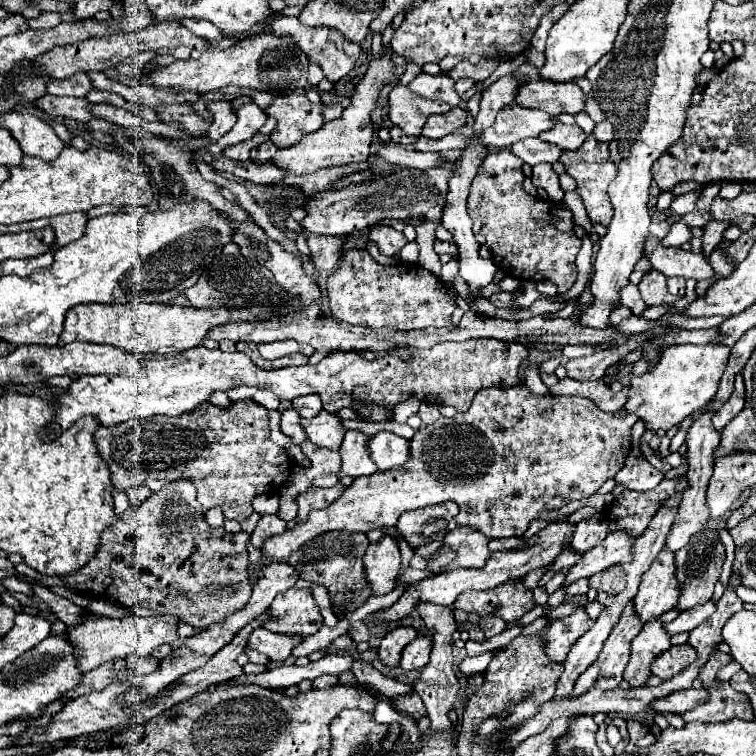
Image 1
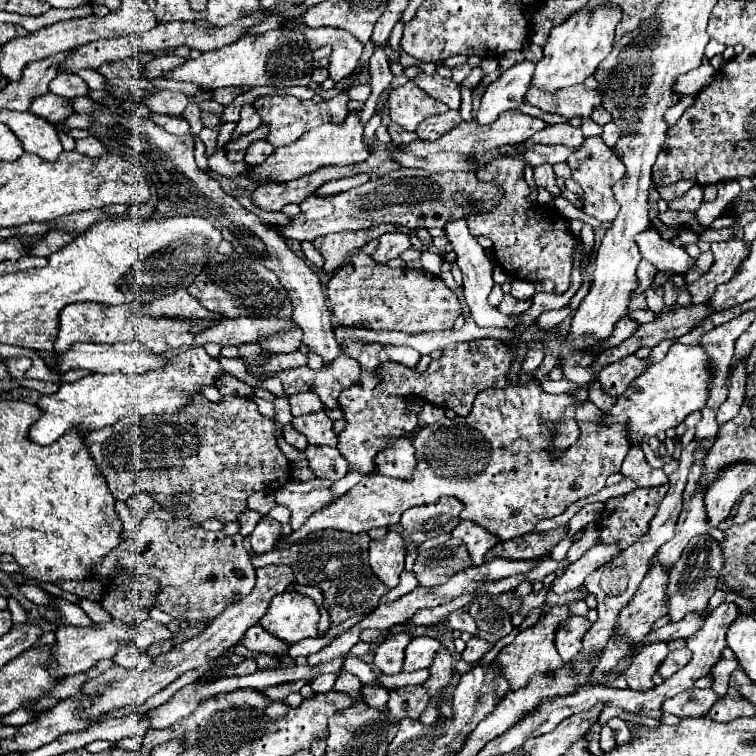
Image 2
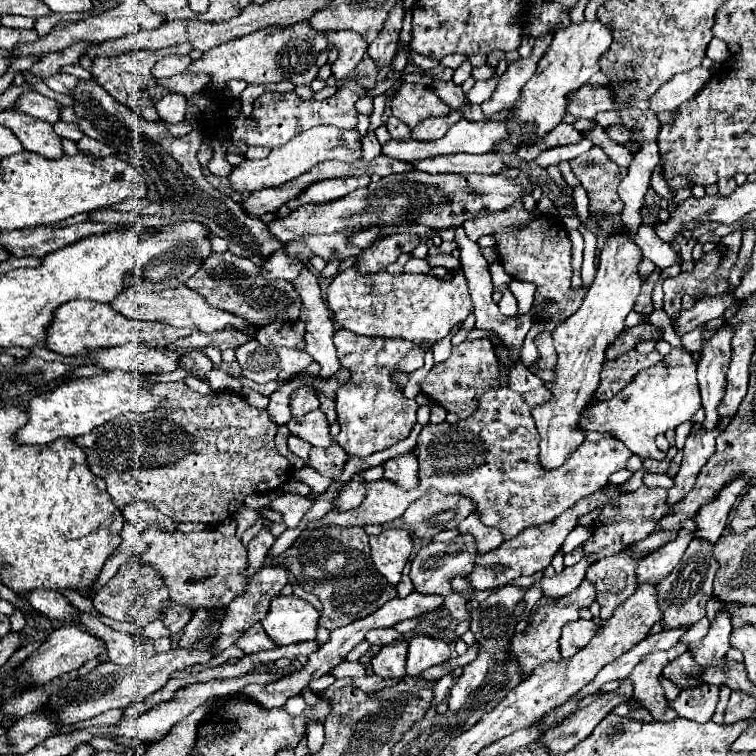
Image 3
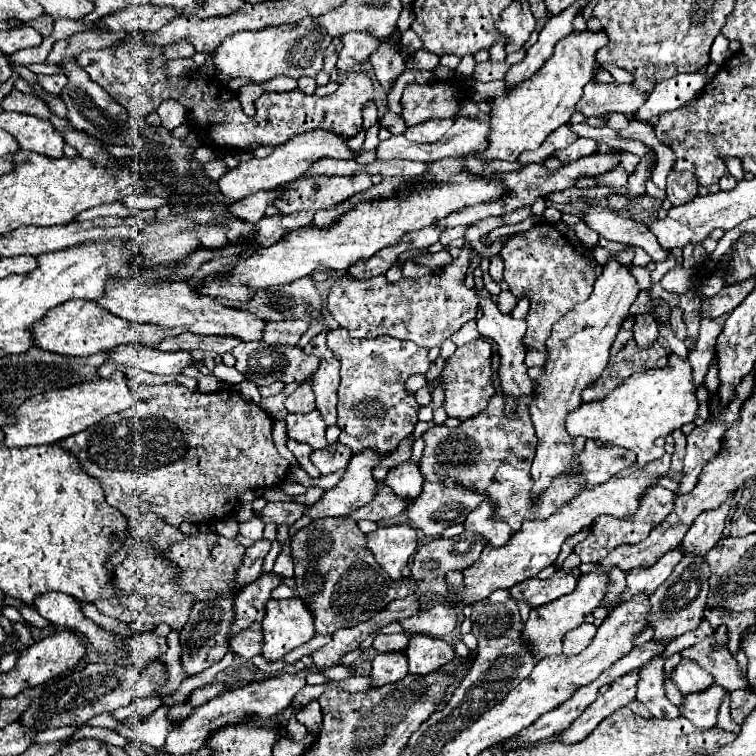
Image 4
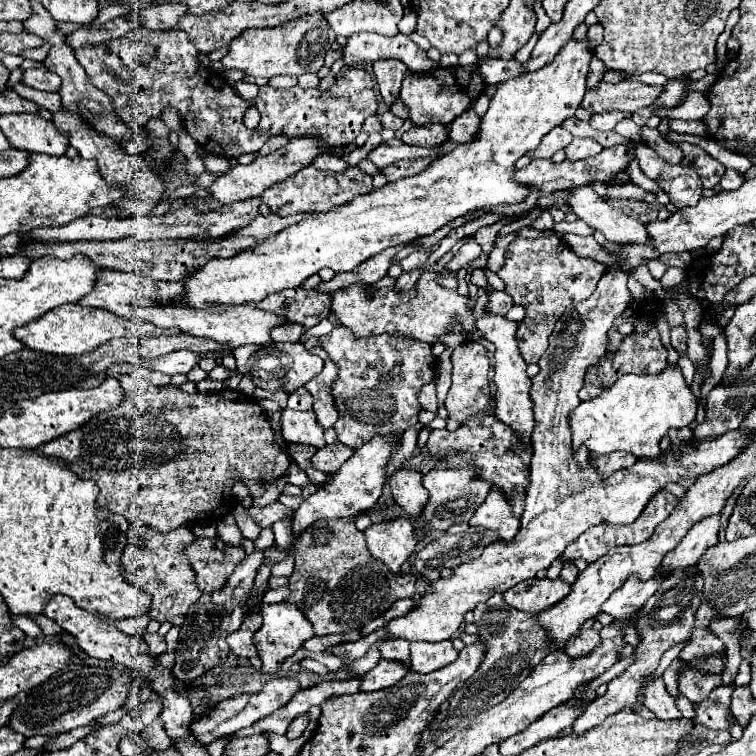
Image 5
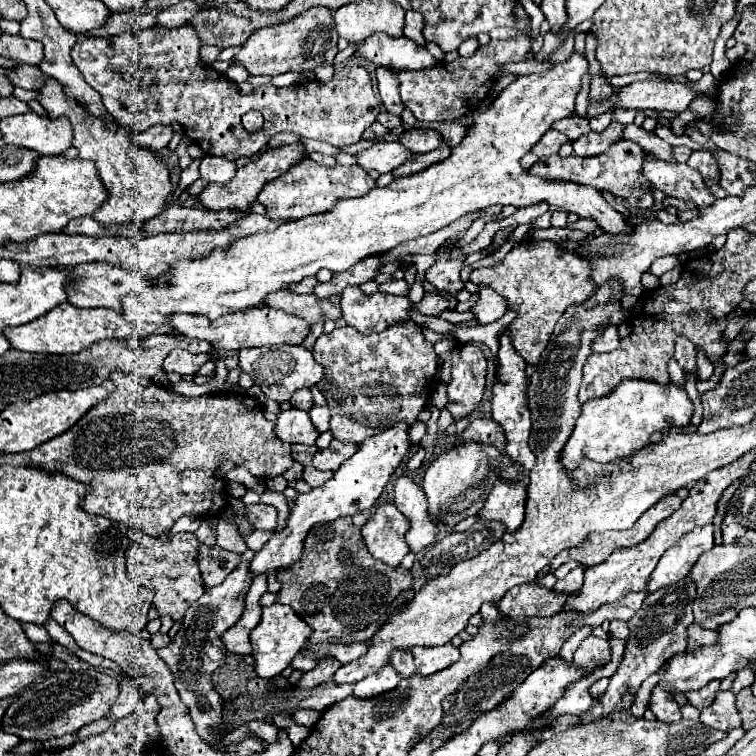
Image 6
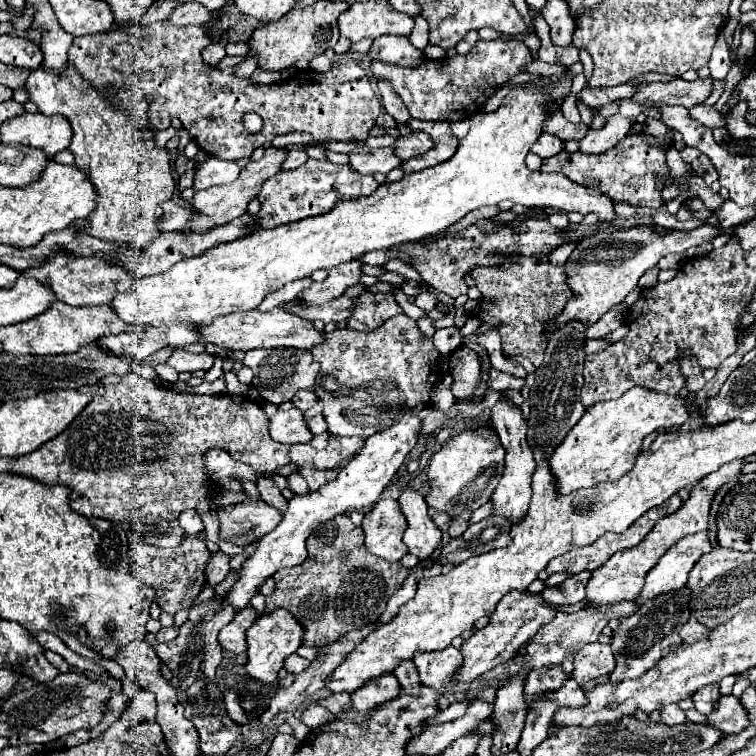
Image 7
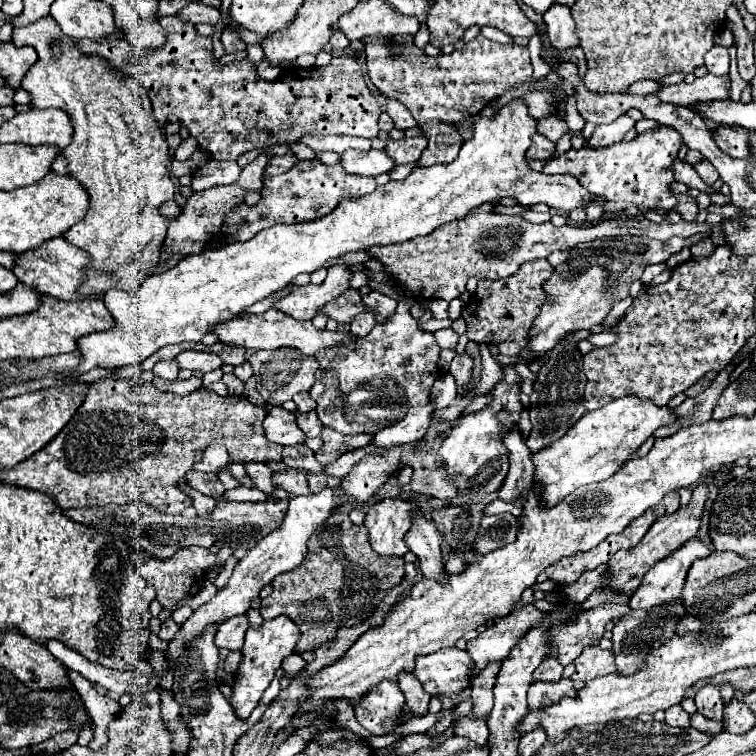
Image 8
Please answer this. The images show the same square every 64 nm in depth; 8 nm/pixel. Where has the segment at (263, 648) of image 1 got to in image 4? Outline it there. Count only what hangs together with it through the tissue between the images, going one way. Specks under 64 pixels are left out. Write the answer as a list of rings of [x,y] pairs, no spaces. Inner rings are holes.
[[[254,622],[248,628],[244,628],[244,632],[232,636],[230,650],[242,658],[254,658],[261,654],[263,644],[262,626],[260,622]]]

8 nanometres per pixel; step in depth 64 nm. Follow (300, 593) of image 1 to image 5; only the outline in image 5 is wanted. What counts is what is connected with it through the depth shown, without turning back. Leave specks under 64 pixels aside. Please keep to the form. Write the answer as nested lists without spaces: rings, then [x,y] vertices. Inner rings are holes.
[[[278,602],[278,604],[262,604],[260,614],[264,618],[262,628],[254,634],[252,642],[258,650],[258,658],[262,660],[262,672],[264,674],[272,674],[278,670],[278,666],[292,656],[306,640],[310,640],[314,636],[312,624],[308,624],[308,620],[304,620],[304,614],[288,602]]]

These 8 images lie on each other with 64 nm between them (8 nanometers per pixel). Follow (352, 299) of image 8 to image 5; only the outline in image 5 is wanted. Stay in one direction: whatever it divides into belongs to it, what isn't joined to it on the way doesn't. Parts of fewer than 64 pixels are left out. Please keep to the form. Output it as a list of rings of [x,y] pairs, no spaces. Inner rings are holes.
[[[292,288],[292,290],[278,292],[278,294],[268,294],[260,304],[256,304],[256,308],[280,312],[288,320],[304,324],[306,328],[312,328],[320,320],[330,316],[332,312],[330,302],[332,302],[332,296],[328,294]]]

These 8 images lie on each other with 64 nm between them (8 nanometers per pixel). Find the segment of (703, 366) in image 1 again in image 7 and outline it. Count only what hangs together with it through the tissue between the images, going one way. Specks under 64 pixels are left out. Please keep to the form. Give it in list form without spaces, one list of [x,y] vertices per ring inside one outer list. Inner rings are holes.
[[[630,388],[616,400],[586,408],[578,424],[546,458],[550,472],[554,474],[556,492],[564,496],[578,488],[620,478],[628,468],[632,468],[632,460],[638,456],[638,448],[648,434],[656,432],[658,428],[680,426],[686,420],[688,408],[680,396],[656,396],[656,392],[648,392],[646,388]],[[600,470],[610,474],[600,474]]]

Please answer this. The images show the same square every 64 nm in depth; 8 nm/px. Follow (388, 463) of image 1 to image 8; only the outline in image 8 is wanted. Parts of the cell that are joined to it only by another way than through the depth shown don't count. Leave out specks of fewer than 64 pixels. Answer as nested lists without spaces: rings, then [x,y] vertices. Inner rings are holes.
[[[416,512],[416,524],[408,532],[406,544],[418,556],[418,566],[424,578],[436,580],[444,584],[448,580],[448,572],[442,562],[442,534],[430,520],[424,520],[420,512]]]

